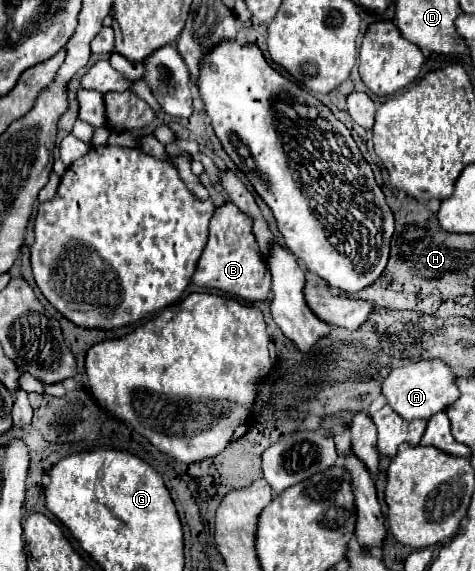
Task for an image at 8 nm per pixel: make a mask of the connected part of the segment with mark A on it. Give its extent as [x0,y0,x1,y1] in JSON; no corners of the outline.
[382,359,458,421]

